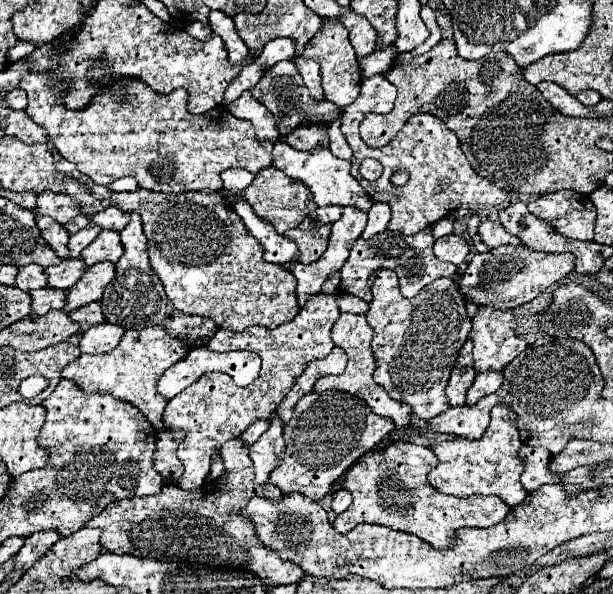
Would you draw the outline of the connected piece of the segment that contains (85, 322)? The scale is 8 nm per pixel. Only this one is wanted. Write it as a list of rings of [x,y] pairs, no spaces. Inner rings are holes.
[[[92,302],[88,306],[78,308],[76,312],[70,312],[70,318],[80,324],[80,332],[86,332],[90,326],[104,322],[104,316],[102,316],[102,310],[100,310],[100,302]]]

